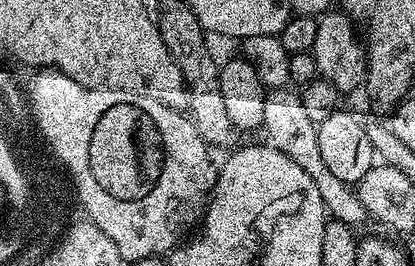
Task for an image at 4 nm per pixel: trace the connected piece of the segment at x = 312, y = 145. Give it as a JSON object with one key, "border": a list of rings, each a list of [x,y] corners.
{"border":[[[286,87],[270,89],[266,96],[262,120],[261,128],[263,133],[265,132],[266,143],[283,155],[289,156],[295,164],[300,165],[308,173],[309,178],[317,187],[317,192],[321,195],[323,206],[334,221],[345,223],[356,232],[370,225],[370,218],[365,212],[358,193],[348,183],[337,179],[337,176],[334,176],[333,172],[326,167],[325,160],[322,159],[321,148],[318,147],[318,125],[306,115],[300,93]]]}

